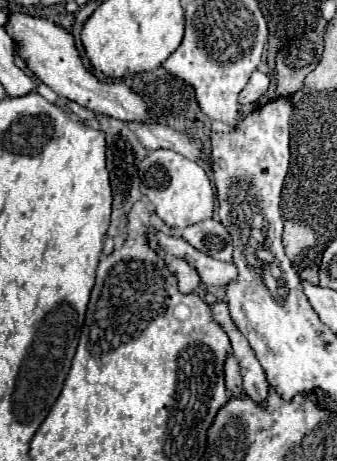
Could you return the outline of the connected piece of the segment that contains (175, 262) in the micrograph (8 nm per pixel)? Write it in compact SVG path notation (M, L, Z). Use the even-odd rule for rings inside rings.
M169 258L167 260L167 266L169 270L177 276L179 280L179 290L183 294L189 294L193 292L197 286L199 286L199 274L195 272L195 268L191 268L191 264L187 264L183 258Z

